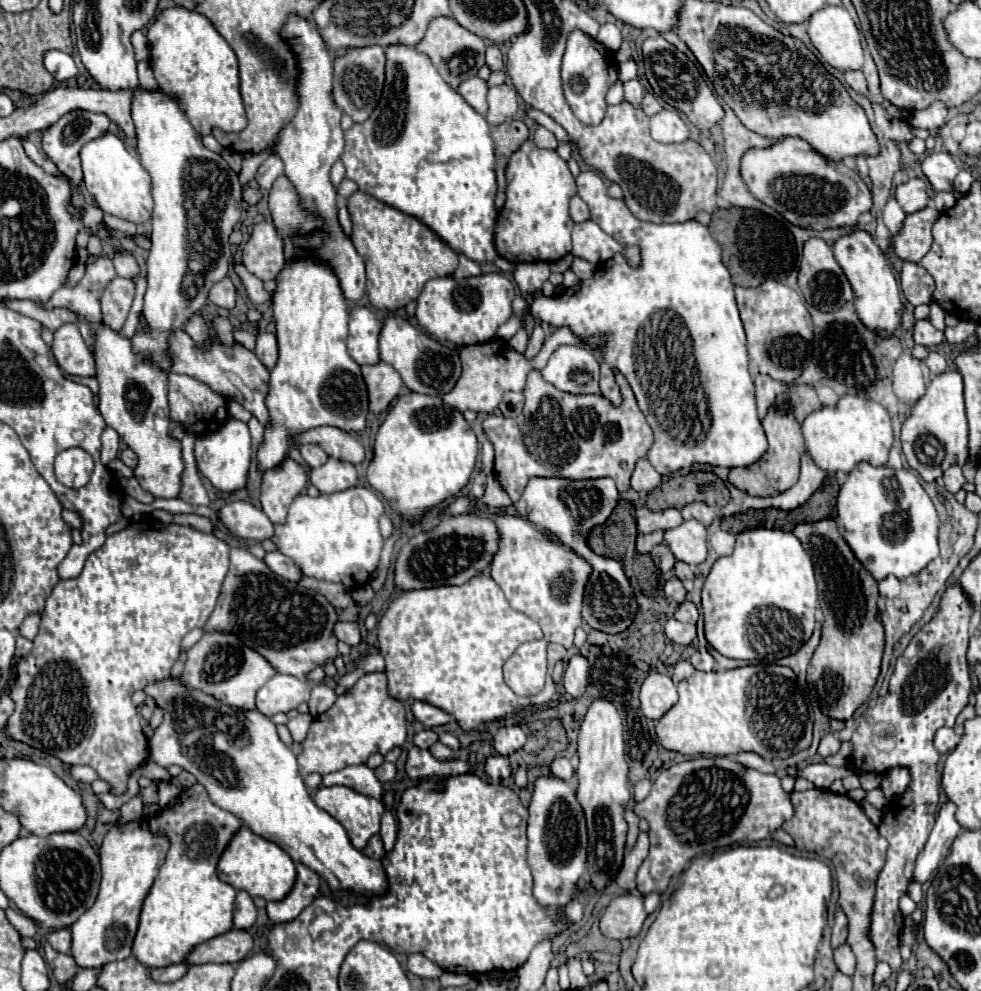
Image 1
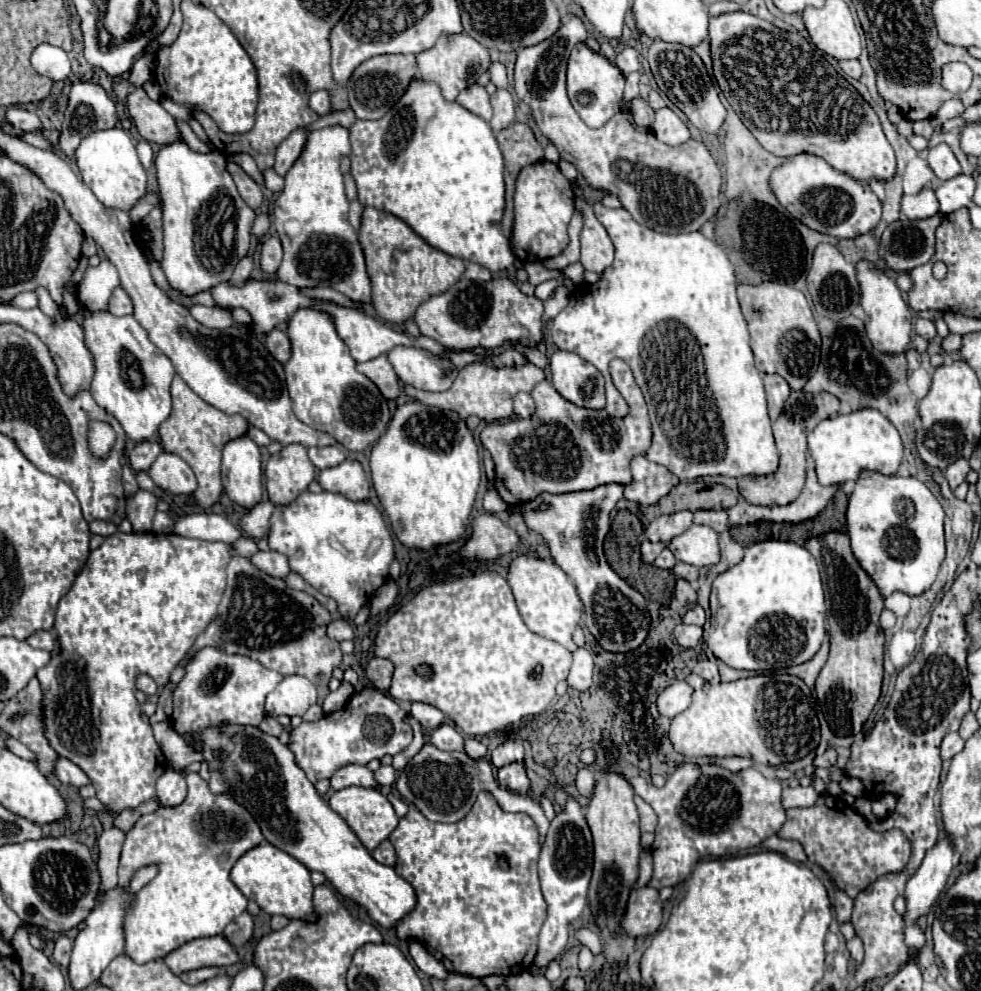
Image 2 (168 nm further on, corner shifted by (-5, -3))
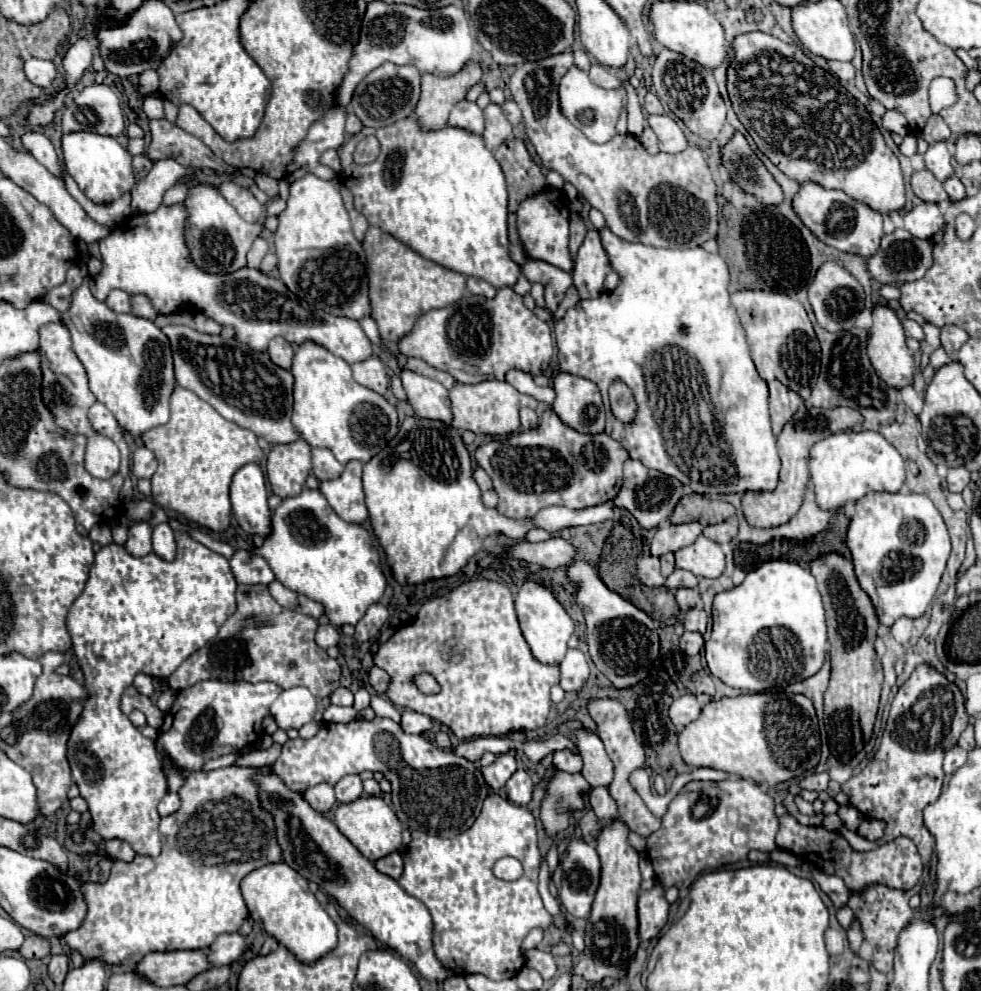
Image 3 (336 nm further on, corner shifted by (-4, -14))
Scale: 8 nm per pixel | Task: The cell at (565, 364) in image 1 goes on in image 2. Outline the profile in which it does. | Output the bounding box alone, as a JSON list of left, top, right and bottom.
[550,351,604,409]

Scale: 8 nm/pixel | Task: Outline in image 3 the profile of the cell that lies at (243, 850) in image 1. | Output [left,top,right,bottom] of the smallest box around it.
[241,862,337,964]

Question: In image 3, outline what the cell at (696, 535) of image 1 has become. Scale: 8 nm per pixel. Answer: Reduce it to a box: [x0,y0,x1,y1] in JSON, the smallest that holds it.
[675,536,725,578]

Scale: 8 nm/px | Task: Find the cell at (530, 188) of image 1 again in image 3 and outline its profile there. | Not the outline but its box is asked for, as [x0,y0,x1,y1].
[517,188,573,272]

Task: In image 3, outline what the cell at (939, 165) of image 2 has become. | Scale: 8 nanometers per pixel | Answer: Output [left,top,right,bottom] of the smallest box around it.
[923,142,955,182]

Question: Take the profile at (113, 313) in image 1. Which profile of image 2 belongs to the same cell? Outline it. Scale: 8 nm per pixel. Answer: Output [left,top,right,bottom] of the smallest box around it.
[108,287,132,315]

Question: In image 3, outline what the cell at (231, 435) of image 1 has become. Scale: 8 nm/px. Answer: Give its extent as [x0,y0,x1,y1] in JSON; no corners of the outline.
[231,464,271,534]

